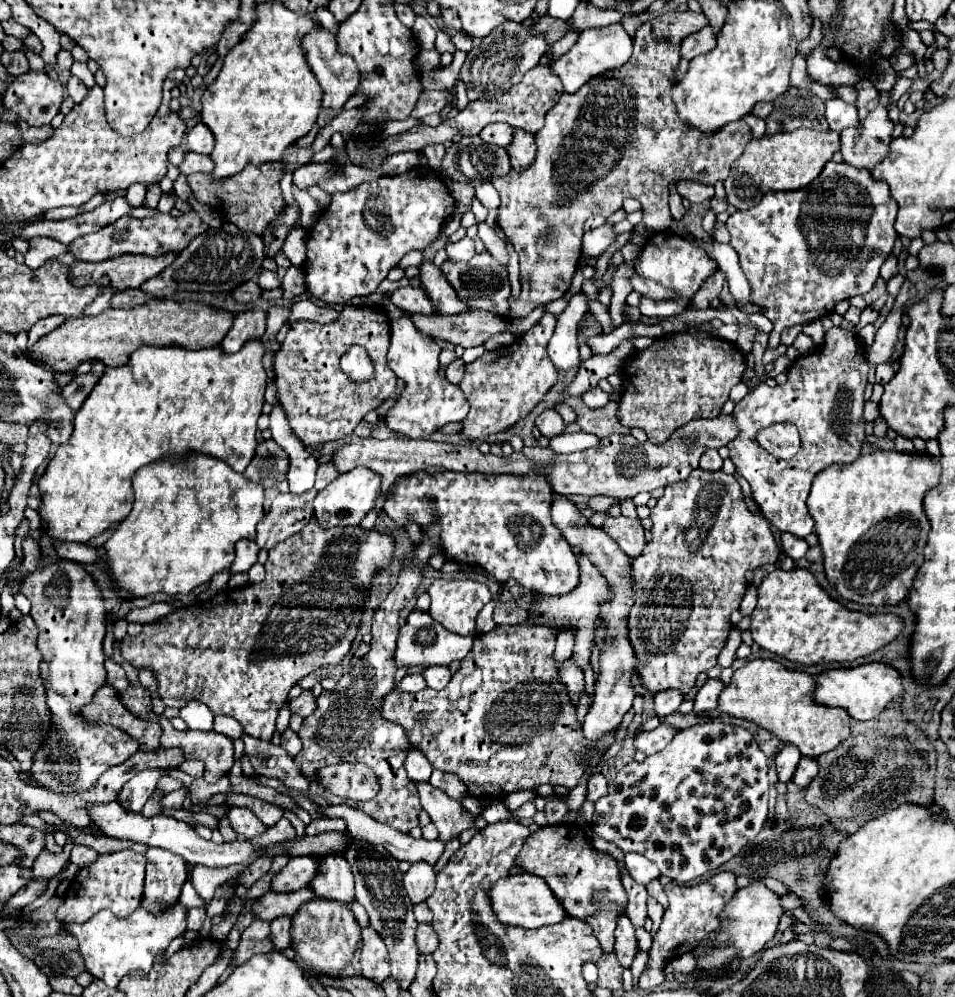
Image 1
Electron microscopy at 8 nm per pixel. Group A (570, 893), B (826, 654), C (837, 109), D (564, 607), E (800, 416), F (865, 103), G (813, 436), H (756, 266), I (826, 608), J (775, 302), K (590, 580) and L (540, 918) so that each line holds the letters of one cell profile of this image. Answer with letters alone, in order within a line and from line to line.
A
B I
C
D K
E G
F
H J
L

